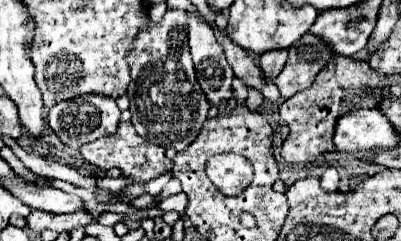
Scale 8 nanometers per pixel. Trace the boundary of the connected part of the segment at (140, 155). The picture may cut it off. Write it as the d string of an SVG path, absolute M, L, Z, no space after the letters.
M121 121L117 133L101 137L93 143L87 143L79 151L87 163L93 163L93 165L101 167L103 171L107 171L111 167L119 167L123 171L123 175L131 175L135 181L149 181L149 179L157 177L159 173L171 169L171 159L167 159L165 149L159 145L153 145L147 139L143 139L141 135L137 135L131 121Z

